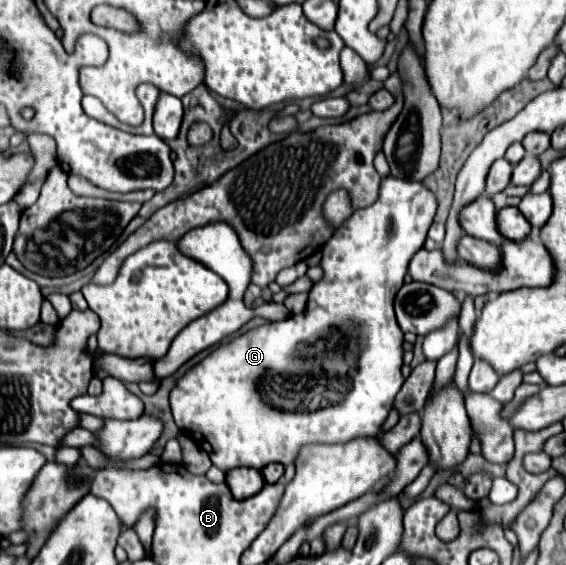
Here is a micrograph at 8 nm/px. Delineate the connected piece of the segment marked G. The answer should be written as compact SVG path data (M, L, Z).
M392 175L382 177L378 199L370 207L354 211L354 215L322 247L322 263L320 265L324 269L324 277L318 283L314 283L314 287L310 289L308 305L306 305L304 313L289 315L284 321L266 323L262 327L256 327L256 329L236 337L234 341L230 341L226 345L220 345L204 361L200 361L192 369L188 369L182 379L178 379L176 387L170 391L170 405L172 405L174 421L180 427L180 431L186 431L210 455L212 463L218 465L218 469L222 469L222 471L230 471L230 469L236 469L236 467L262 469L268 463L288 465L288 463L296 461L296 457L298 457L298 453L304 445L344 443L344 441L350 441L350 439L356 439L356 437L380 435L380 425L388 417L388 413L392 409L392 401L394 401L396 393L400 391L400 387L404 383L404 377L400 373L402 341L404 339L402 339L402 331L400 331L400 327L396 323L396 317L394 317L394 297L404 283L404 275L408 271L408 263L410 263L412 255L426 241L426 233L428 233L428 227L430 227L430 223L436 215L436 207L438 207L436 195L422 181L402 181L402 179L392 177Z

